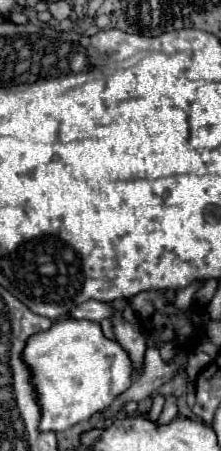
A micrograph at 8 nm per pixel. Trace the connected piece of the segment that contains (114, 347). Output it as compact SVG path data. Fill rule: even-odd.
M59 319L51 329L29 337L21 357L31 371L31 383L41 409L39 431L65 431L103 411L131 385L131 359L117 341L103 335L99 323Z

